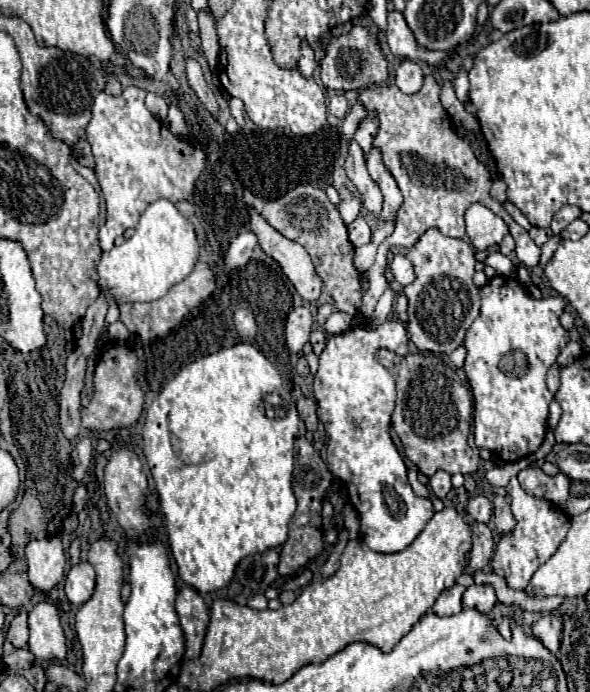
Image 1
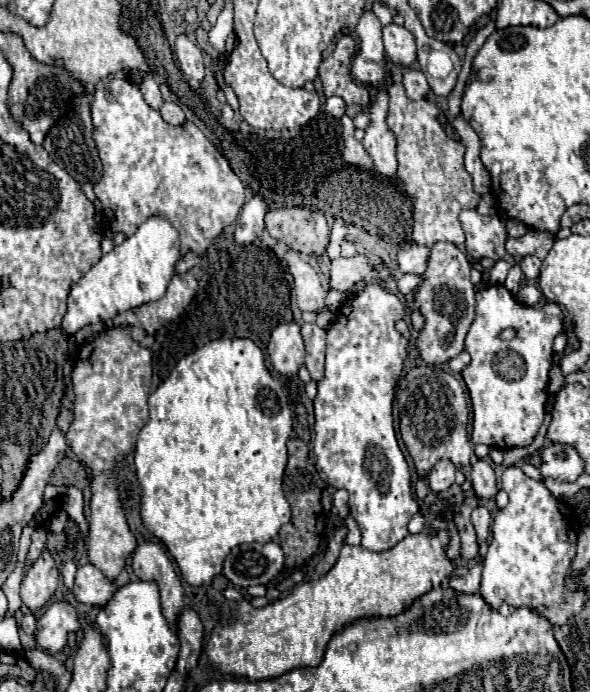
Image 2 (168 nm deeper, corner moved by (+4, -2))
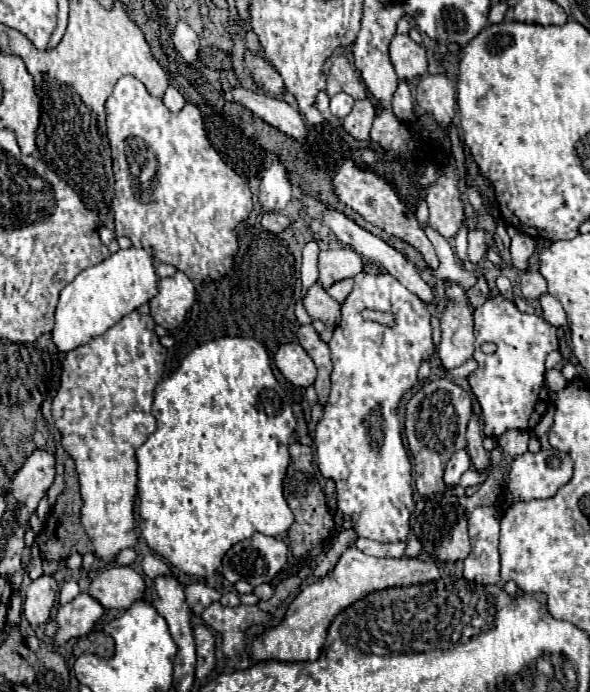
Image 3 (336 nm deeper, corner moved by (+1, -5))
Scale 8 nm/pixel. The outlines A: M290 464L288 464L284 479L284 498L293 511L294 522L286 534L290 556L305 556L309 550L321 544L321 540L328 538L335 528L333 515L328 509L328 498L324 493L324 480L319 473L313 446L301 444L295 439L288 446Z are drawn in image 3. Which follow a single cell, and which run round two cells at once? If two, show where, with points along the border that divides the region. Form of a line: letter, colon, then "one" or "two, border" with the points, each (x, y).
A: one

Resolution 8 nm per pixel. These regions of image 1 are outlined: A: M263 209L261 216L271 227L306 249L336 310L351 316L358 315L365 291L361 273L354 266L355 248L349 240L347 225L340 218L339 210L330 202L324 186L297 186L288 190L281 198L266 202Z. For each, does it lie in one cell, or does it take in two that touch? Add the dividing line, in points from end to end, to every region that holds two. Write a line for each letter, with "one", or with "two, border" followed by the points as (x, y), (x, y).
A: one

